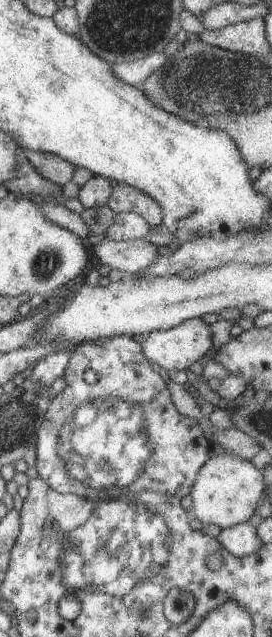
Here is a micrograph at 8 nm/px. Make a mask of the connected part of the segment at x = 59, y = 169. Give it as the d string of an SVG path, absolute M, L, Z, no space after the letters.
M25 150L25 152L34 169L48 181L58 186L71 181L75 167L59 155L34 150Z

